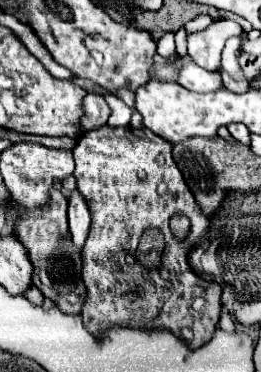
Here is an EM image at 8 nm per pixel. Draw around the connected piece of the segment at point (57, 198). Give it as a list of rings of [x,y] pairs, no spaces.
[[[52,189],[50,201],[46,205],[42,205],[30,213],[24,213],[20,217],[20,221],[16,225],[16,235],[28,249],[30,261],[34,263],[32,283],[44,293],[44,297],[52,299],[60,311],[64,311],[68,315],[80,315],[82,303],[86,301],[86,285],[80,275],[78,259],[72,261],[70,265],[62,263],[62,251],[78,251],[70,239],[66,207],[68,207],[66,197],[58,189]]]

